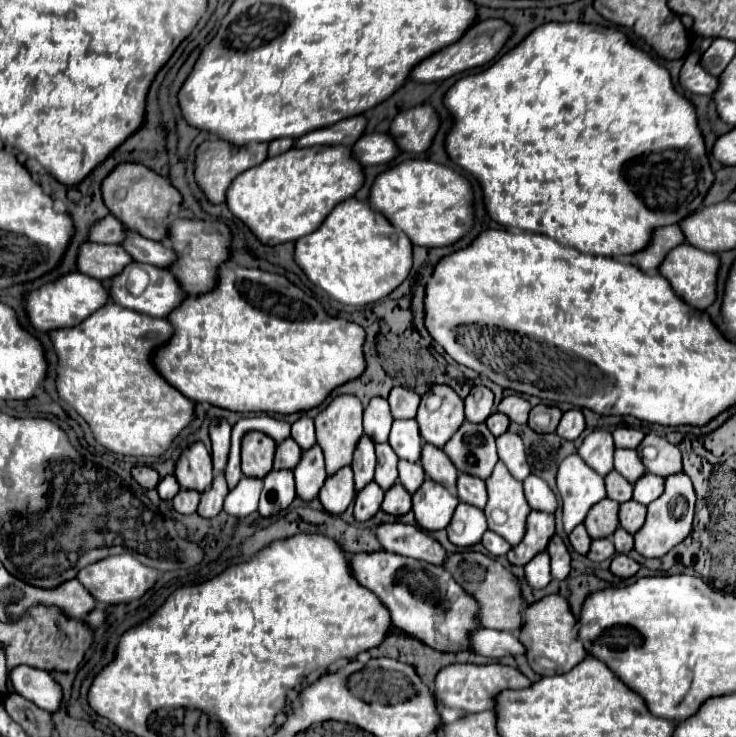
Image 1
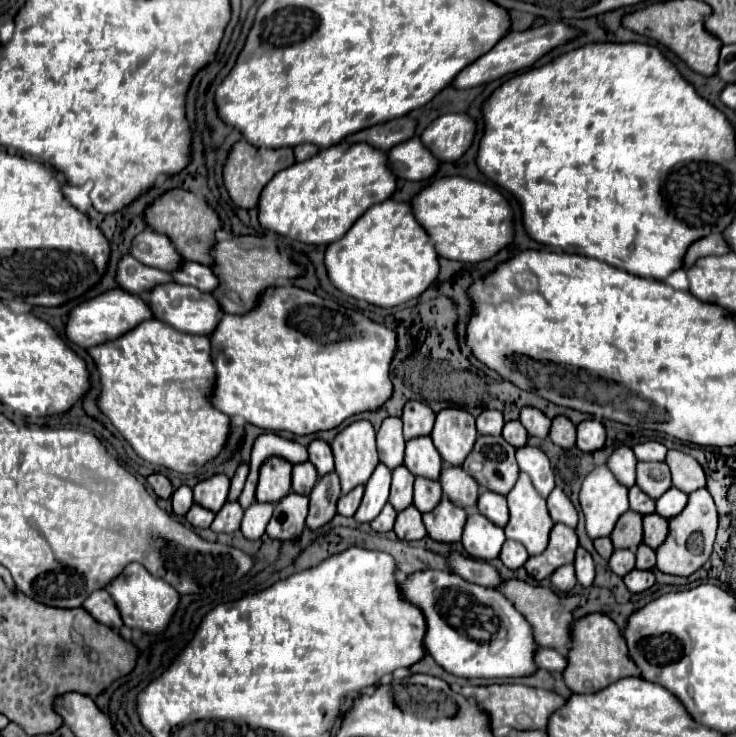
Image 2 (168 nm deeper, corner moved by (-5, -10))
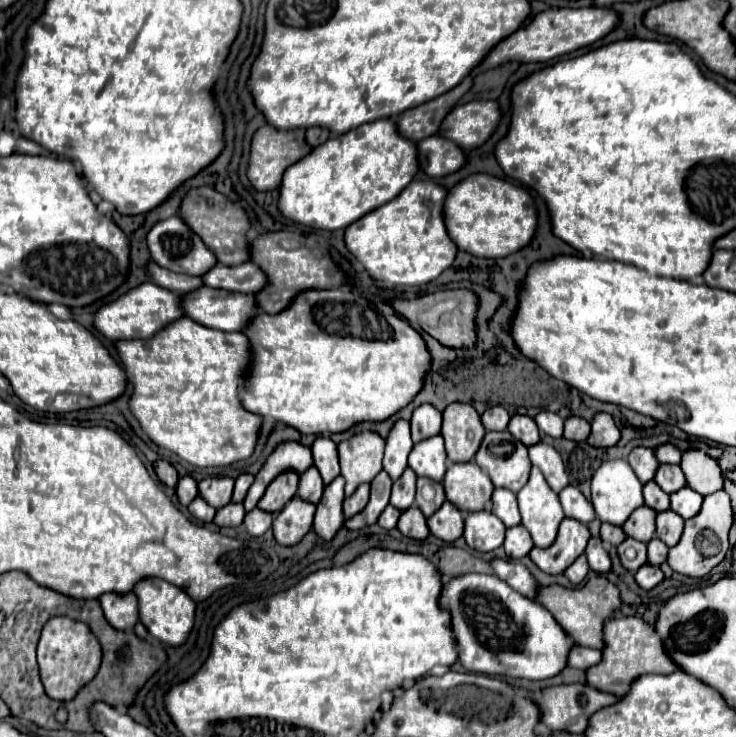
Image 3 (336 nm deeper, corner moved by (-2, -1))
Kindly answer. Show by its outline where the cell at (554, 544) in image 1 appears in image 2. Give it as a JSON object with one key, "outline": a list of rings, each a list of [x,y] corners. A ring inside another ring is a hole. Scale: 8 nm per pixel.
{"outline":[[[578,548],[578,556],[576,556],[576,572],[578,572],[578,584],[582,586],[592,586],[594,576],[596,576],[596,566],[592,560],[592,554],[586,548]]]}

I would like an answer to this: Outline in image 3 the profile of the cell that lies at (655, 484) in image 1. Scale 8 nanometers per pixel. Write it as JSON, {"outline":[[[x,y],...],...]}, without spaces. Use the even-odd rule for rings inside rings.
{"outline":[[[683,487],[671,493],[671,511],[681,515],[683,519],[691,519],[693,515],[699,513],[701,501],[703,501],[703,495],[699,495],[697,491],[691,491],[689,487]]]}

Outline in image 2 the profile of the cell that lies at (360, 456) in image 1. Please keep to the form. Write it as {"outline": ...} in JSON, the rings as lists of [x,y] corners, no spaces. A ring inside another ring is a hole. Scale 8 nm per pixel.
{"outline":[[[378,464],[378,468],[374,470],[374,476],[366,484],[366,492],[364,492],[362,504],[360,504],[358,512],[354,514],[354,518],[358,522],[370,524],[382,512],[384,504],[388,502],[390,480],[392,480],[392,472],[384,464]]]}

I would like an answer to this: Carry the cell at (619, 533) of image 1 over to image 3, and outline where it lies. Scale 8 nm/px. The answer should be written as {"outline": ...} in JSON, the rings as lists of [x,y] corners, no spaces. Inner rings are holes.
{"outline":[[[651,539],[651,541],[647,543],[647,563],[651,563],[651,565],[661,565],[661,563],[665,561],[665,557],[667,557],[667,551],[669,551],[669,547],[667,547],[663,541]]]}

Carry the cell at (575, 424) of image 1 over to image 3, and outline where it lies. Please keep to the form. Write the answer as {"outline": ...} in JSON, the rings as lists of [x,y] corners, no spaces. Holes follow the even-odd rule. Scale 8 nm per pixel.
{"outline":[[[595,413],[591,421],[591,435],[587,437],[587,443],[593,447],[611,447],[619,441],[619,429],[613,423],[609,413]]]}

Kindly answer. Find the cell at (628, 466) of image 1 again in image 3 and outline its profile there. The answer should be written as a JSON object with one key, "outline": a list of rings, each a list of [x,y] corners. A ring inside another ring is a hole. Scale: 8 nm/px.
{"outline":[[[661,463],[659,471],[655,471],[655,479],[653,479],[665,493],[677,491],[681,487],[685,487],[685,475],[681,471],[679,465],[669,465],[669,463]]]}

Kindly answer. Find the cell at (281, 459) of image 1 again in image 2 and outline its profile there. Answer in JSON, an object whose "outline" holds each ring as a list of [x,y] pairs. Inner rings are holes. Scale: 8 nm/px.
{"outline":[[[308,462],[308,464],[298,464],[294,466],[294,472],[292,472],[292,490],[296,494],[302,494],[302,496],[308,496],[314,488],[314,484],[318,482],[318,472],[316,468]]]}

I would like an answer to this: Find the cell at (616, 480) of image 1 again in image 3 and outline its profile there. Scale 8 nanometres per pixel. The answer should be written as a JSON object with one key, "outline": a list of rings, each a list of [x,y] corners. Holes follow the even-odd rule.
{"outline":[[[653,481],[643,485],[643,501],[655,511],[667,511],[669,509],[669,495],[661,491]]]}

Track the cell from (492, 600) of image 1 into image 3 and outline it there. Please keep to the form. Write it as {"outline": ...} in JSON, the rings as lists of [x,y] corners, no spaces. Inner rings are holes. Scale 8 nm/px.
{"outline":[[[597,575],[577,589],[567,589],[561,585],[539,587],[539,595],[535,595],[535,601],[539,601],[539,605],[543,605],[555,617],[555,621],[575,641],[575,645],[601,649],[603,647],[603,621],[609,619],[613,611],[619,607],[619,589],[615,583],[611,583],[603,575]]]}

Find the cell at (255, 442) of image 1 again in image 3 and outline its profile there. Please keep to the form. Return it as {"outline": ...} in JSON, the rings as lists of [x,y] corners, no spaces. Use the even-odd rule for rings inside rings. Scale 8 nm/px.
{"outline":[[[283,471],[279,473],[267,487],[267,491],[263,493],[261,501],[259,501],[259,509],[263,511],[279,511],[283,509],[283,505],[297,493],[297,483],[299,483],[299,475],[295,471]]]}

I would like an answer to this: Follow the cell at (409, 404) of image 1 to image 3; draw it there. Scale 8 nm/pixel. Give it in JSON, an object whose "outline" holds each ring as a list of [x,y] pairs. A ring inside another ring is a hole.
{"outline":[[[429,403],[419,405],[411,415],[413,443],[419,443],[419,441],[433,437],[433,435],[439,435],[439,431],[441,431],[441,411],[437,411]]]}

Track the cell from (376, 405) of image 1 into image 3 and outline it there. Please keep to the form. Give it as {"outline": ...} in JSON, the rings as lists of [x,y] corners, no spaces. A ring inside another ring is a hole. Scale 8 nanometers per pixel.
{"outline":[[[399,419],[389,431],[389,437],[385,439],[385,457],[383,457],[383,469],[389,473],[389,477],[395,481],[403,469],[407,467],[407,455],[413,447],[411,433],[409,433],[409,421]]]}

